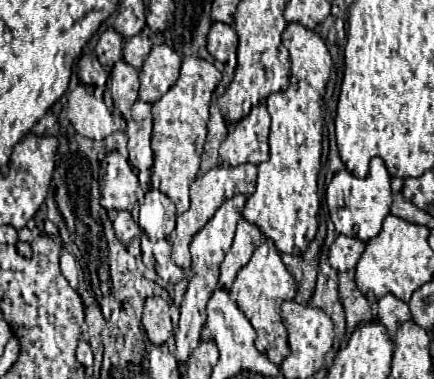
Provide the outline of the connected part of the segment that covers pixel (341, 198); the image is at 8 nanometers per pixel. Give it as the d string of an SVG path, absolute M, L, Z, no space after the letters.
M374 157L370 161L370 173L364 179L352 175L348 169L338 171L326 189L326 201L328 201L328 211L338 233L352 235L362 241L368 241L374 235L378 235L382 221L390 213L390 205L392 205L390 173L384 161L380 157Z

